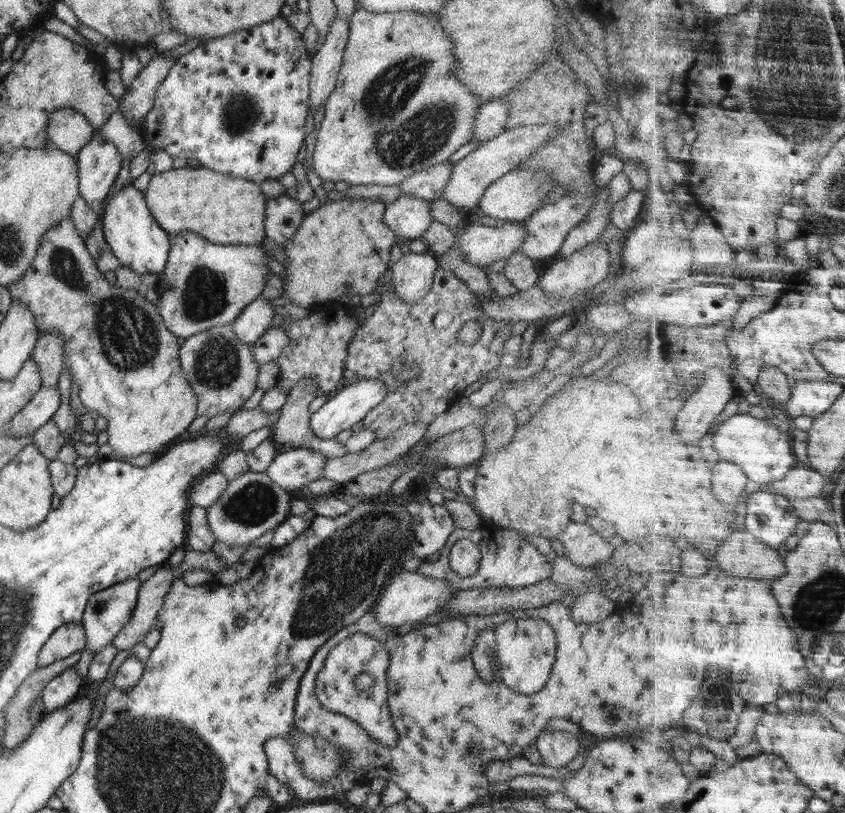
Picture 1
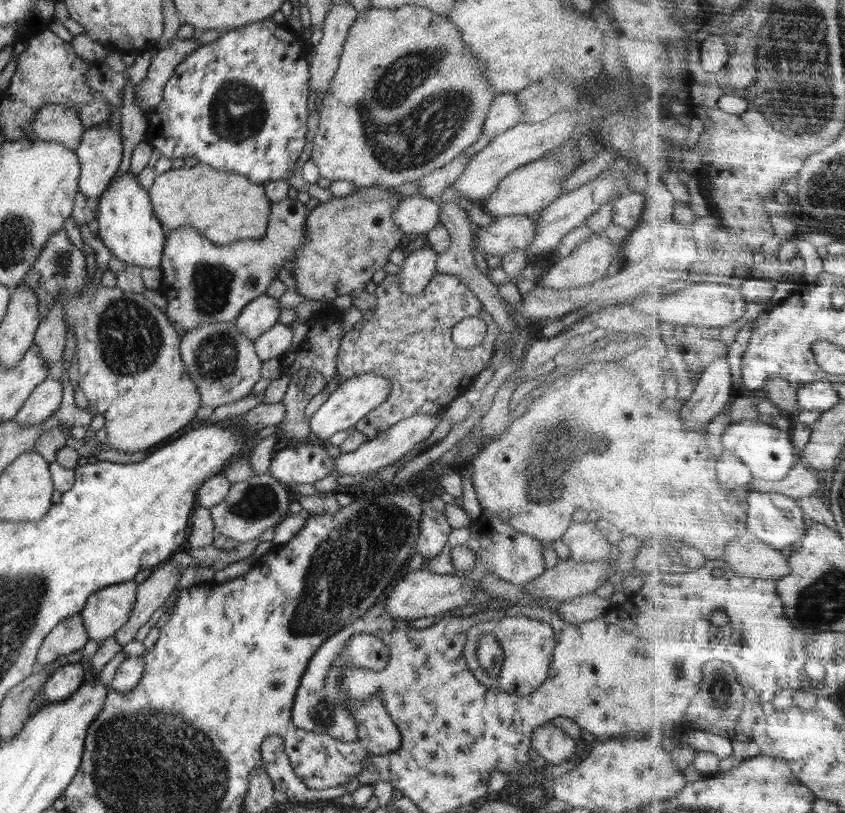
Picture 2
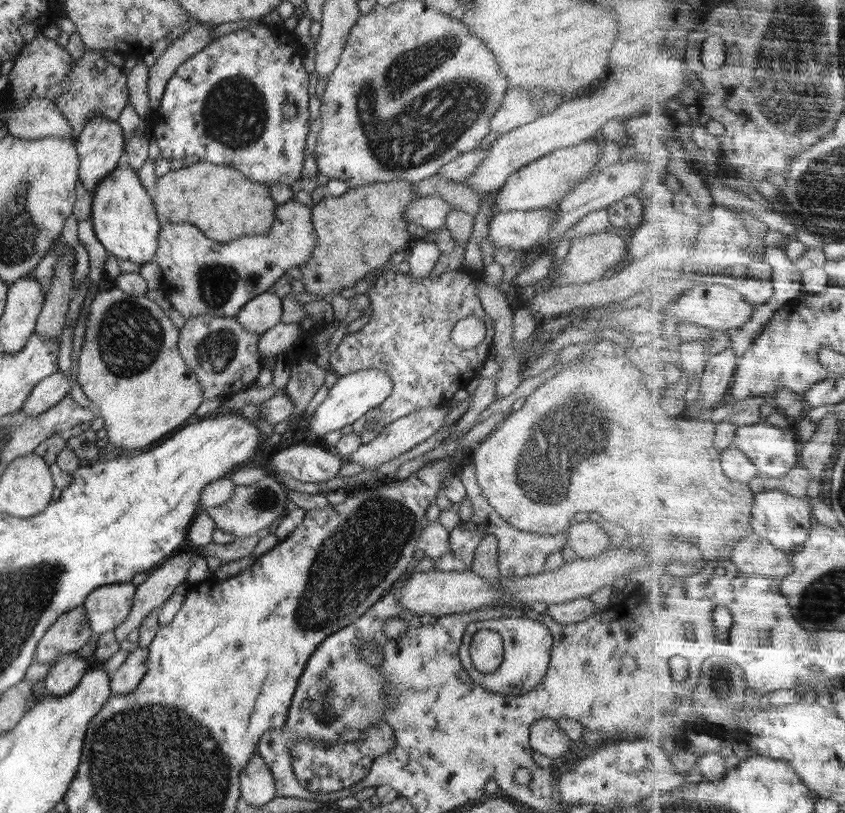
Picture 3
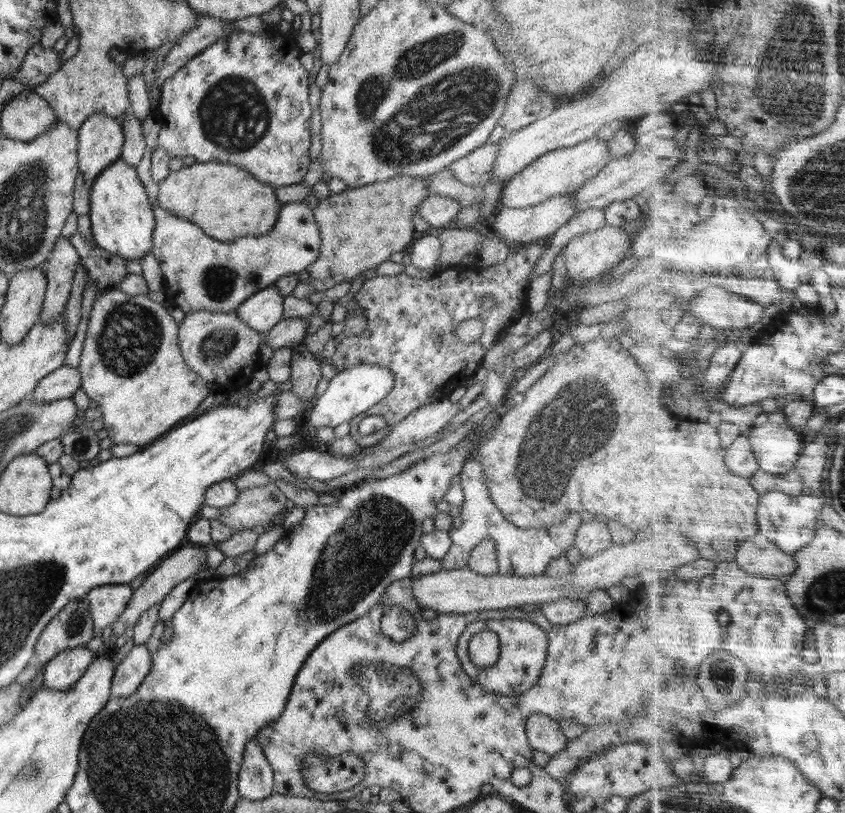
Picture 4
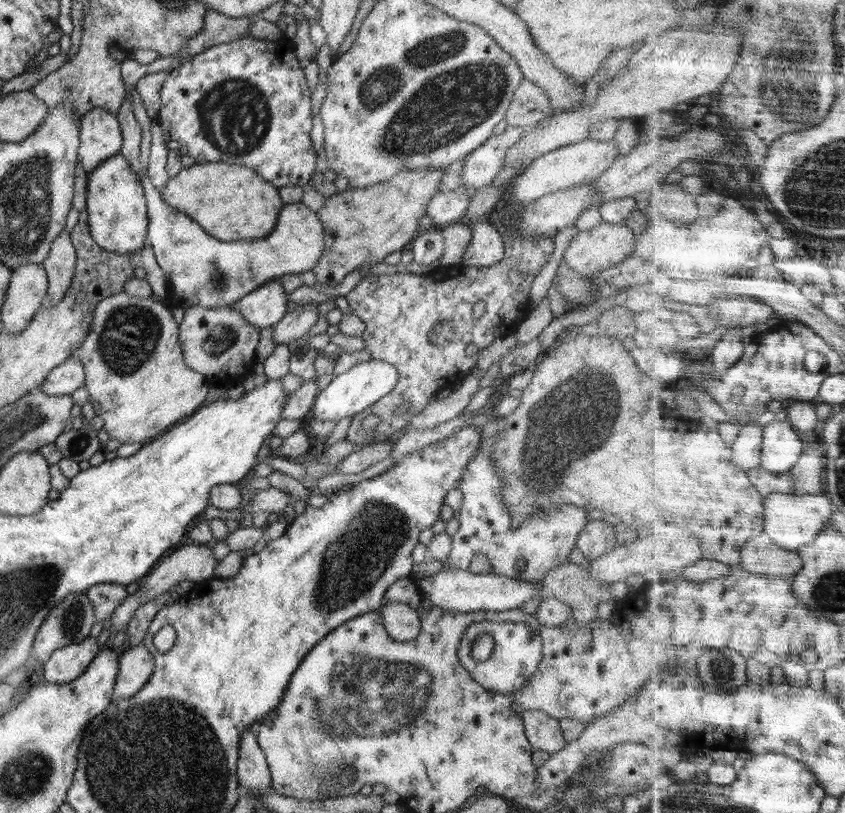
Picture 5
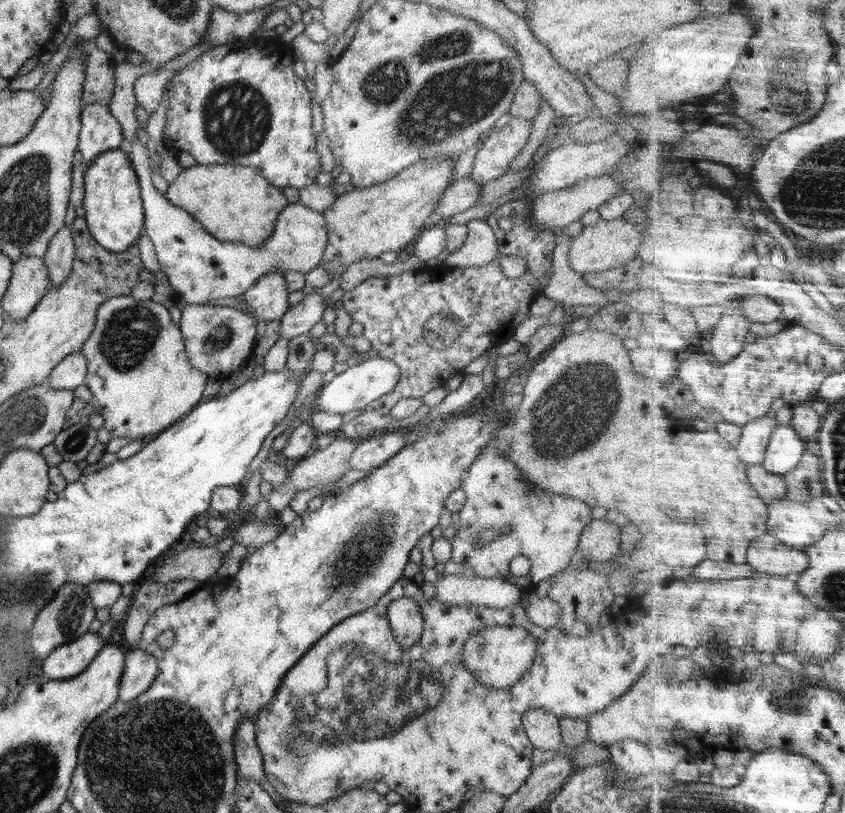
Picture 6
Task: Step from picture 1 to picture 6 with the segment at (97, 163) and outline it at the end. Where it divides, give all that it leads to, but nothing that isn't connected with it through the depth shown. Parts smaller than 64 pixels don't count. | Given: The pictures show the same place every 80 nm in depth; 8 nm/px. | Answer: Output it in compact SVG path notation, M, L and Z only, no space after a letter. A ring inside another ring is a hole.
M106 105L83 106L77 151L88 166L100 153L118 149L123 140L120 123Z

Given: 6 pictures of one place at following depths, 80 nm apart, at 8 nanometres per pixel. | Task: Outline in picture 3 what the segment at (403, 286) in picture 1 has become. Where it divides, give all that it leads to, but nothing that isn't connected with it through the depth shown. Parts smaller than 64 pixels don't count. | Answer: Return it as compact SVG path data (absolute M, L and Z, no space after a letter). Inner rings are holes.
M431 236L419 238L408 252L410 254L408 256L410 266L408 275L414 279L414 282L420 282L420 280L432 276L438 259L442 255Z

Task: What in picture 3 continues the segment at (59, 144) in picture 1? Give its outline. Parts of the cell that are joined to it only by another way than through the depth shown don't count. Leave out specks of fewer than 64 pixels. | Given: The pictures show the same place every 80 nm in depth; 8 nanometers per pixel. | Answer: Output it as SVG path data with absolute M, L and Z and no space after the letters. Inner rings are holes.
M30 97L21 107L8 109L5 113L5 124L8 135L26 140L44 137L73 136L72 127L61 114L54 100Z

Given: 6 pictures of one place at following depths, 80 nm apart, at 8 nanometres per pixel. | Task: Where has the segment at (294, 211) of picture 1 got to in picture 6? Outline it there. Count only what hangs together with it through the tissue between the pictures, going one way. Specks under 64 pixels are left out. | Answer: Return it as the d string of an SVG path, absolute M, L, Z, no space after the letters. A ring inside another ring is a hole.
M124 139L119 148L129 156L138 177L145 214L144 235L147 234L152 241L161 271L167 276L176 296L185 304L206 305L211 300L238 298L268 271L278 269L306 273L316 268L323 259L327 247L327 228L322 213L299 202L288 203L278 213L272 236L262 246L222 242L155 188L151 180L150 156L140 139L134 139L133 143Z

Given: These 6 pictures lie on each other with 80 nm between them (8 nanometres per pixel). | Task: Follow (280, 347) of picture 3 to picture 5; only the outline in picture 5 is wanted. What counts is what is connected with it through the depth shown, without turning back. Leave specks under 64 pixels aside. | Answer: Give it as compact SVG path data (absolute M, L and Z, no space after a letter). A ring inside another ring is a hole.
M300 305L287 314L273 328L275 345L290 345L295 340L308 335L318 321L317 310L312 305Z

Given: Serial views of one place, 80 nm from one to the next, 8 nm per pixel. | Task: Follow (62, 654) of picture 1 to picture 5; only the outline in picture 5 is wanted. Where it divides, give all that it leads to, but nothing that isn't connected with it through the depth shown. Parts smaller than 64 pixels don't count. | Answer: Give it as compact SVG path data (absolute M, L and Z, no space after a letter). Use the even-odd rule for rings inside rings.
M87 591L67 594L56 606L52 607L40 628L35 632L31 651L34 652L36 660L40 660L40 664L43 664L56 649L82 642L90 636L90 629L95 622L97 620L93 604L88 598Z

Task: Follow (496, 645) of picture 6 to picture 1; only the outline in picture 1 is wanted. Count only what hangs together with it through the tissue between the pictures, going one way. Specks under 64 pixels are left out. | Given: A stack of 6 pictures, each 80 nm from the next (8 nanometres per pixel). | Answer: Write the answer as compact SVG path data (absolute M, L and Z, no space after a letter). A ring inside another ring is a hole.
M521 618L512 622L503 622L495 628L496 650L488 652L488 658L476 658L474 668L480 678L486 682L502 681L510 689L525 695L531 695L544 688L550 678L550 671L556 660L557 642L553 628L546 620ZM499 660L497 668L492 661Z

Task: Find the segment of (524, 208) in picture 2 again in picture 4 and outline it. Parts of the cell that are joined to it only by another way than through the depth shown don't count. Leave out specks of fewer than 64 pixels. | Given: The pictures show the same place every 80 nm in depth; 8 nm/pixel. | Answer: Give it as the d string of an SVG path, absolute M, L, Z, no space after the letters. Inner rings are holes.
M596 136L576 146L559 148L542 154L524 170L508 179L502 189L500 200L505 207L526 208L540 204L553 196L572 195L583 184L599 174L609 158L607 141Z

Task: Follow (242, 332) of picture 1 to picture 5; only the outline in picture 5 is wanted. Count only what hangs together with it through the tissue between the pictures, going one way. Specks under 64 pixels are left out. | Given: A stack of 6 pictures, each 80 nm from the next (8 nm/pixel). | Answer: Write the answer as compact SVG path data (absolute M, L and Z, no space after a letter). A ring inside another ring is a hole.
M279 278L268 282L240 298L232 308L258 330L274 328L287 314L287 294L280 286Z

